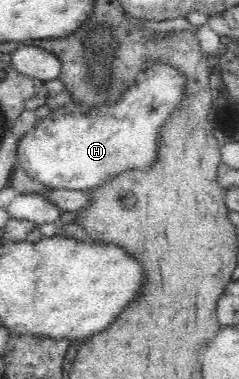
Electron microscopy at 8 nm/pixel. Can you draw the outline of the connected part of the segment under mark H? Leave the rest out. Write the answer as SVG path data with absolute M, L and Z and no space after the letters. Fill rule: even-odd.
M152 63L145 71L139 72L134 84L129 86L118 102L110 108L90 109L90 112L85 112L81 104L68 101L66 106L52 110L44 120L38 121L32 130L26 132L26 136L20 140L17 147L16 159L19 166L30 176L30 179L44 184L51 190L66 188L80 191L102 187L106 180L116 176L118 172L148 169L158 151L157 135L161 125L181 104L184 82L186 77L180 75L176 67Z

